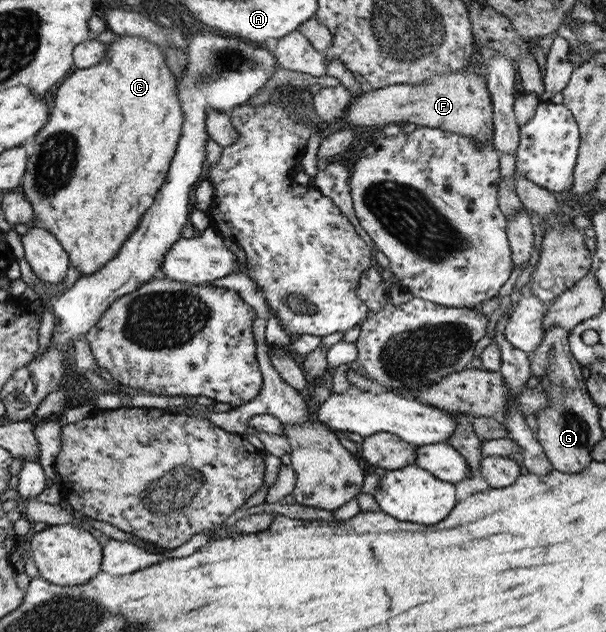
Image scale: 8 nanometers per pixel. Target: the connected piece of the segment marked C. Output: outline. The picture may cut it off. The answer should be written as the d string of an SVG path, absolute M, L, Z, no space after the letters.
M122 35L119 39L107 44L105 56L96 65L77 69L57 88L55 100L51 104L49 122L45 124L42 131L34 136L33 154L29 157L28 171L24 174L25 180L22 180L21 193L26 196L34 208L34 224L43 225L43 228L57 237L57 240L67 249L72 265L81 272L82 276L101 271L111 258L116 258L117 252L121 250L127 236L137 230L141 216L149 210L151 204L155 203L155 194L159 192L159 188L163 186L163 182L167 178L163 174L168 174L169 167L176 155L176 148L179 146L183 134L184 109L177 92L178 80L175 80L175 76L171 74L161 47L143 37L129 35Z

